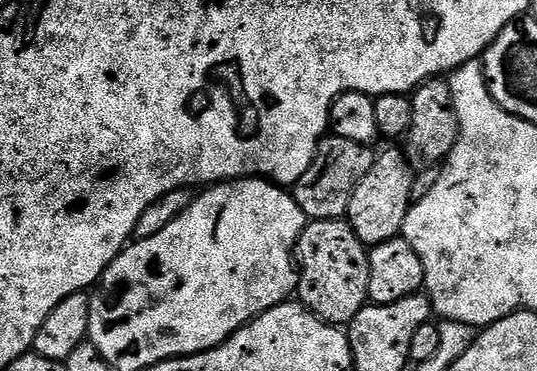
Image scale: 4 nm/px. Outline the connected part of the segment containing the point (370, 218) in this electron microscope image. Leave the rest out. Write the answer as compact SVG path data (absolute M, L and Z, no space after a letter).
M404 150L385 151L382 155L380 152L374 158L371 169L353 190L347 212L347 221L355 237L360 243L364 243L366 248L378 247L380 243L386 243L401 235L405 218L413 203L414 178L414 168Z

